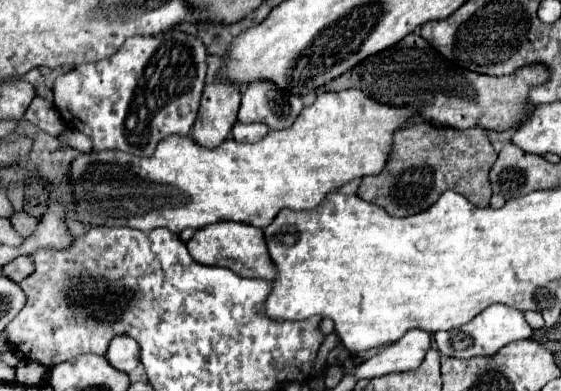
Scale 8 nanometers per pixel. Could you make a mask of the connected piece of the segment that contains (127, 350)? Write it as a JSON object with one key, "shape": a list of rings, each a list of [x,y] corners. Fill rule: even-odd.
{"shape":[[[128,334],[114,336],[106,352],[106,358],[114,368],[122,372],[132,372],[140,364],[140,346]]]}

